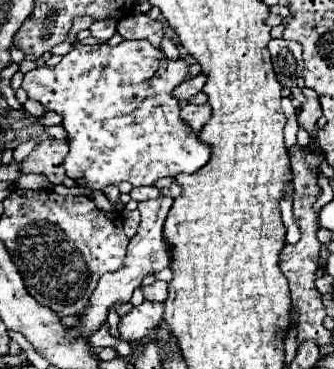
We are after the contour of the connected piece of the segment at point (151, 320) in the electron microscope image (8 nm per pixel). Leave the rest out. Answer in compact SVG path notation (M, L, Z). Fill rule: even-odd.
M144 301L140 307L134 307L128 315L120 319L120 325L118 325L120 339L136 341L146 337L154 327L162 323L162 315L164 315L162 303Z

